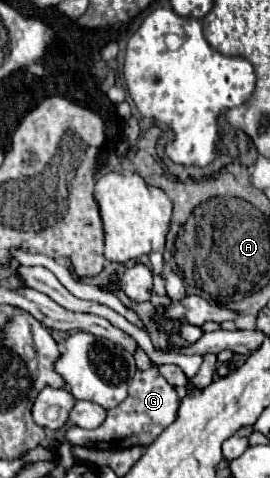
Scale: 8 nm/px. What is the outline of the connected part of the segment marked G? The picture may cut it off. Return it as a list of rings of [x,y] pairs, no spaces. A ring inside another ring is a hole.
[[[152,365],[148,371],[136,371],[130,387],[128,397],[116,407],[108,411],[106,421],[98,429],[82,429],[82,427],[70,427],[66,429],[64,441],[88,447],[88,449],[126,449],[126,447],[148,447],[160,431],[164,431],[168,425],[176,421],[180,407],[180,397],[176,389],[160,375],[158,365]]]

